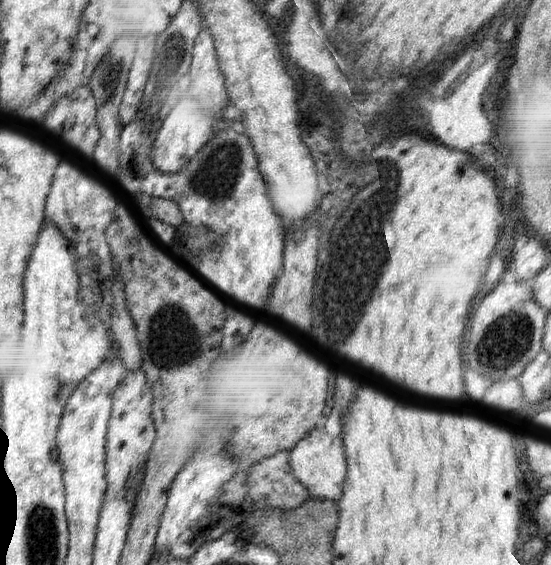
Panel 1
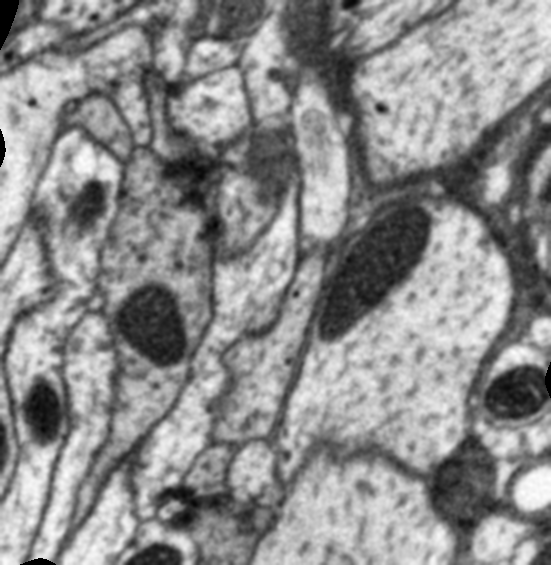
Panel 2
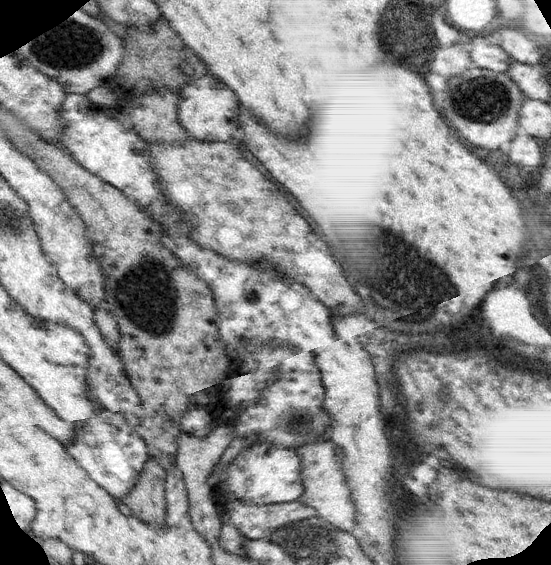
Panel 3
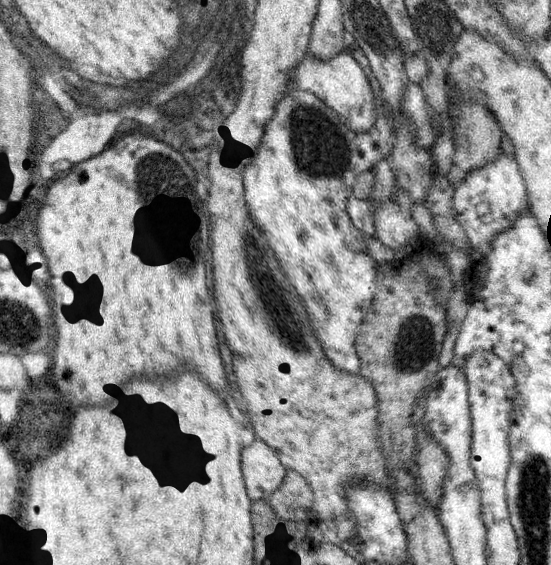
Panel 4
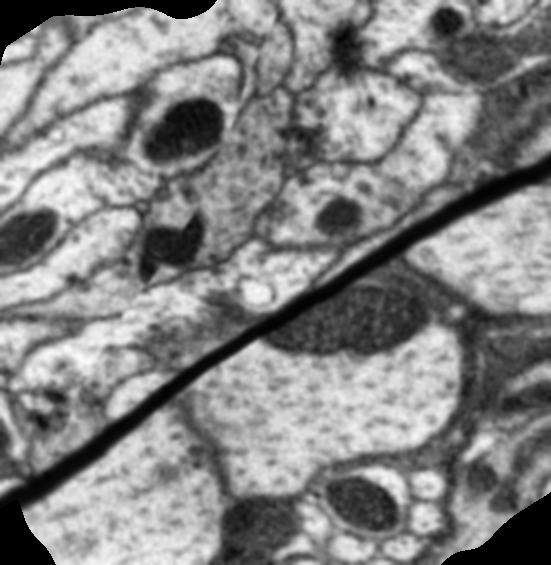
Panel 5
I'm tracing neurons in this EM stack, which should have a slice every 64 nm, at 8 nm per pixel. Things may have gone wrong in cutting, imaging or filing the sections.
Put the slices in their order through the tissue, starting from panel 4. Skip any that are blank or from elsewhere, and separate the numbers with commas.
4, 1, 3, 2, 5

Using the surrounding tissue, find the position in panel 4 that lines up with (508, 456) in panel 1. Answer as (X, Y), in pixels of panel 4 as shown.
(37, 495)

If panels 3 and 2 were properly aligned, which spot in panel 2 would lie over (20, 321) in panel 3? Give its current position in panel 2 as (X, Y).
(9, 324)

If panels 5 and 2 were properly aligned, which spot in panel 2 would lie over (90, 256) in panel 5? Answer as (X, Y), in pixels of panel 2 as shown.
(99, 379)

